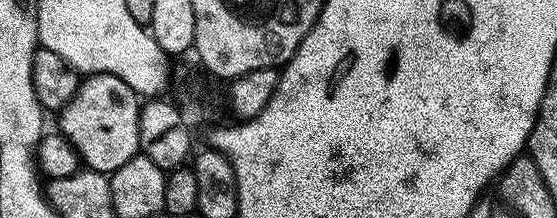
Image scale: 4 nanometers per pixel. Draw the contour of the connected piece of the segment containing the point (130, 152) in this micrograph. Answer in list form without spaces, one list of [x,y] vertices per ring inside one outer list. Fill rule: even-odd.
[[[100,74],[83,80],[78,93],[60,113],[60,118],[62,118],[61,135],[74,145],[75,151],[81,157],[81,164],[87,170],[112,175],[116,171],[120,171],[120,167],[124,167],[124,163],[139,156],[140,119],[142,118],[140,98],[132,87],[128,87],[128,83],[124,79],[114,77],[111,74]]]

